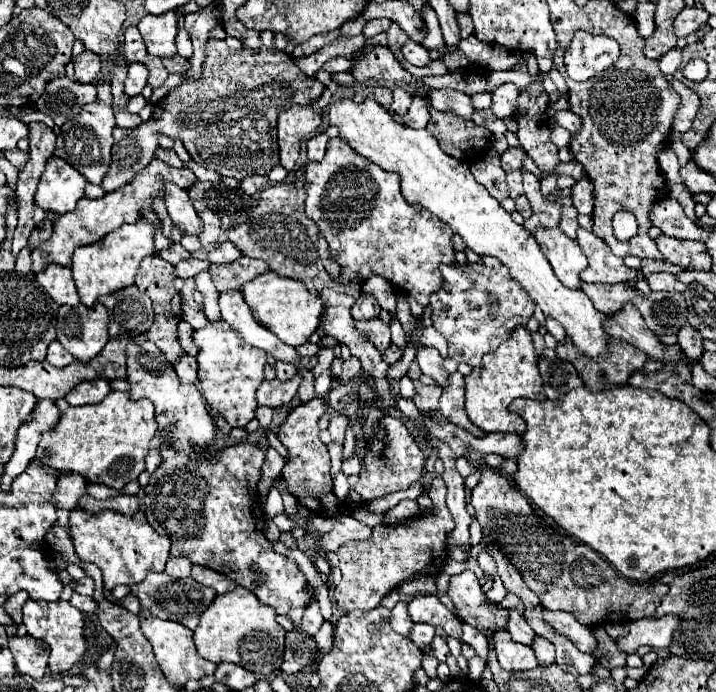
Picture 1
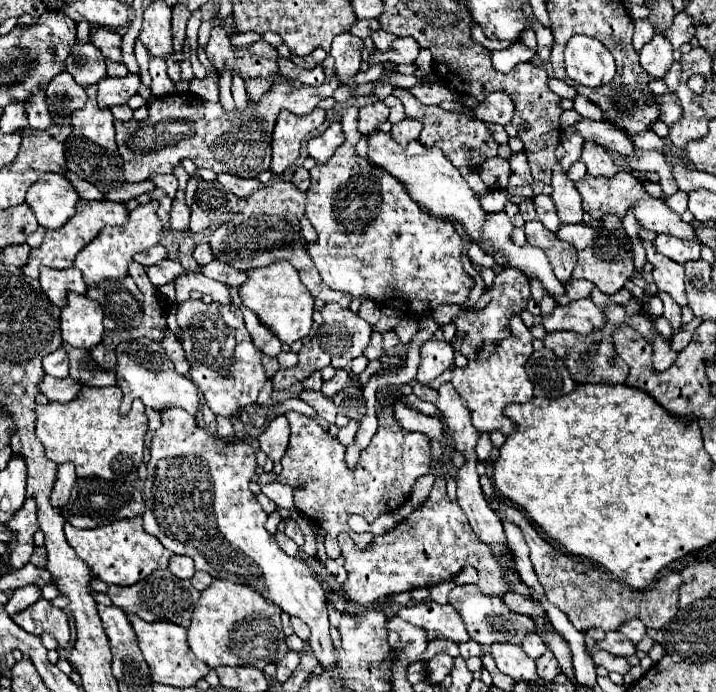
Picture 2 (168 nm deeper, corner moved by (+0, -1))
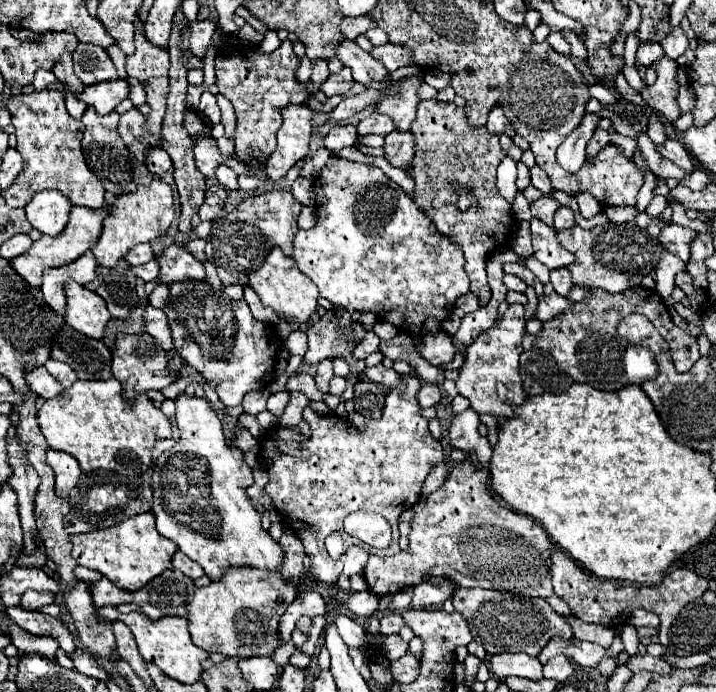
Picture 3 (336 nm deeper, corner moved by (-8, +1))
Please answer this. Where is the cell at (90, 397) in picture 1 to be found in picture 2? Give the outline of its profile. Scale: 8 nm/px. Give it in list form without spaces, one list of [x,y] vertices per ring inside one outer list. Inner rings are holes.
[[[44,375],[42,379],[42,385],[40,385],[42,393],[50,399],[50,401],[58,401],[58,403],[70,403],[74,401],[80,391],[82,391],[82,383],[76,381],[76,379],[56,379],[56,377],[50,377],[50,375]]]

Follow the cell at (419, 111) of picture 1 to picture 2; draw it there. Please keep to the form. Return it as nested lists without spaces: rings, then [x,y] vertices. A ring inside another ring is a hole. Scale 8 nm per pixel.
[[[404,119],[404,121],[396,123],[396,125],[392,125],[390,131],[392,131],[392,137],[400,145],[404,145],[404,143],[408,143],[412,139],[418,139],[418,135],[422,131],[422,123],[418,119]]]

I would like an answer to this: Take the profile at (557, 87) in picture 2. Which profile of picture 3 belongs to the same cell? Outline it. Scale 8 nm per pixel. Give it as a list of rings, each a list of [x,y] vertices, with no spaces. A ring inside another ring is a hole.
[[[594,84],[588,87],[592,98],[596,98],[603,105],[610,105],[622,99],[620,92],[616,89],[611,91],[601,84]]]

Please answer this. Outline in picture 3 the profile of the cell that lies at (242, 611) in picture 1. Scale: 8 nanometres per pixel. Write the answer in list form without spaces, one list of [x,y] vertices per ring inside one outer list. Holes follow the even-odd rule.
[[[284,533],[278,539],[284,549],[284,563],[278,571],[232,567],[220,579],[206,587],[198,587],[188,609],[188,631],[196,647],[208,653],[222,653],[228,657],[258,657],[272,655],[280,641],[276,641],[278,621],[286,607],[296,599],[296,589],[304,577],[304,545],[294,533]]]

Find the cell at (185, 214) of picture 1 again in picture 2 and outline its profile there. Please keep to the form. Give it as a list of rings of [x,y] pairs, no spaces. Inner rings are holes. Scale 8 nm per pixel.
[[[154,175],[154,177],[152,177],[152,183],[154,183],[156,187],[160,187],[160,189],[164,189],[164,191],[168,193],[168,197],[170,197],[170,199],[174,199],[174,197],[176,197],[178,181],[176,181],[176,177],[174,177],[174,175]]]

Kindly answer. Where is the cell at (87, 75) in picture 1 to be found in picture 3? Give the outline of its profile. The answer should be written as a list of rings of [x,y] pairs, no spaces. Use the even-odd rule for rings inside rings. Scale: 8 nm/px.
[[[80,43],[72,55],[74,71],[84,85],[118,79],[118,73],[116,69],[112,69],[112,61],[108,61],[108,53],[102,47]]]

